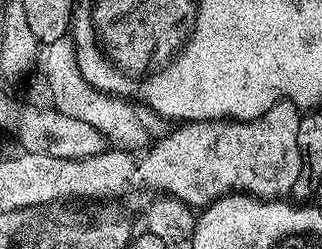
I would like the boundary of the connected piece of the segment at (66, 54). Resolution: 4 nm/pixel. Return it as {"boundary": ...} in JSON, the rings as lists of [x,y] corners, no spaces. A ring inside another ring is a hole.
{"boundary":[[[69,35],[58,38],[57,41],[41,44],[36,59],[36,70],[44,77],[52,98],[51,105],[60,113],[88,122],[119,151],[137,154],[136,152],[141,153],[149,147],[148,130],[137,110],[128,101],[118,96],[96,90],[96,86],[81,74],[81,68],[76,62],[75,45]]]}

